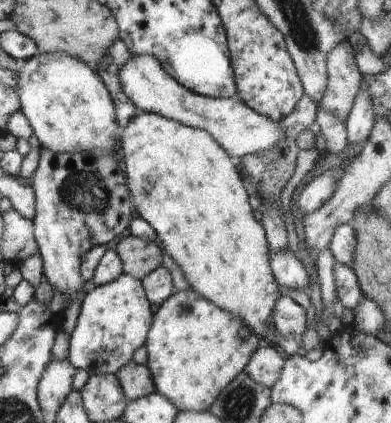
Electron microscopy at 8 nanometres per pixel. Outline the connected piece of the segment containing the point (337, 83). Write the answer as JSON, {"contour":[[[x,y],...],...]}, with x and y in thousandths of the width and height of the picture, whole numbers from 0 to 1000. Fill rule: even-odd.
{"contour":[[[893,95],[872,99],[841,123],[834,154],[839,196],[818,248],[826,260],[882,288],[926,196]]]}

